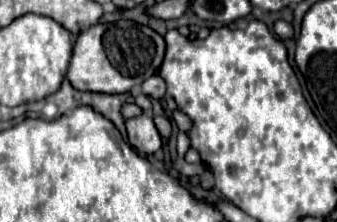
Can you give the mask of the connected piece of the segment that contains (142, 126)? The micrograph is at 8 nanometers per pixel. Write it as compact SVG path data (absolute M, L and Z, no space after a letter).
M140 114L136 118L126 120L126 132L130 146L140 154L154 154L162 148L162 138L150 116Z

